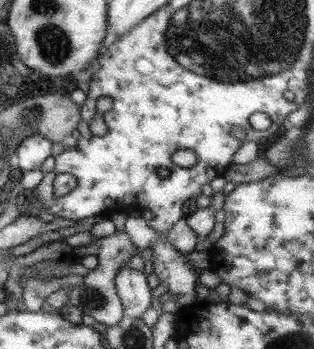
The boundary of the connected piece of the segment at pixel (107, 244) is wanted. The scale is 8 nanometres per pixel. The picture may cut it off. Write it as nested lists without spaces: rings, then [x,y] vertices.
[[[114,232],[114,235],[105,238],[92,239],[86,246],[78,246],[72,248],[74,254],[95,255],[98,258],[98,265],[94,270],[82,276],[82,286],[70,286],[70,294],[68,302],[64,305],[75,306],[80,310],[81,314],[86,314],[90,318],[94,318],[94,322],[103,324],[105,327],[116,326],[123,317],[121,302],[115,291],[114,279],[120,265],[124,265],[134,254],[136,248],[131,244],[126,232]]]

